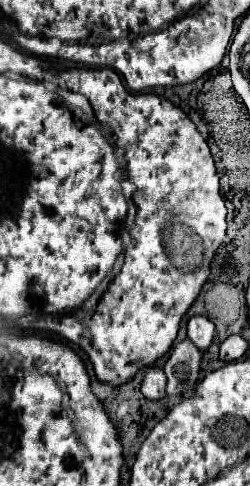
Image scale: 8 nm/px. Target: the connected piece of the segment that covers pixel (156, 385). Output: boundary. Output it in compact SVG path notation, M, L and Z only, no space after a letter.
M152 366L146 370L144 374L144 382L142 382L142 394L148 400L160 400L166 396L166 376L164 370L158 366Z

